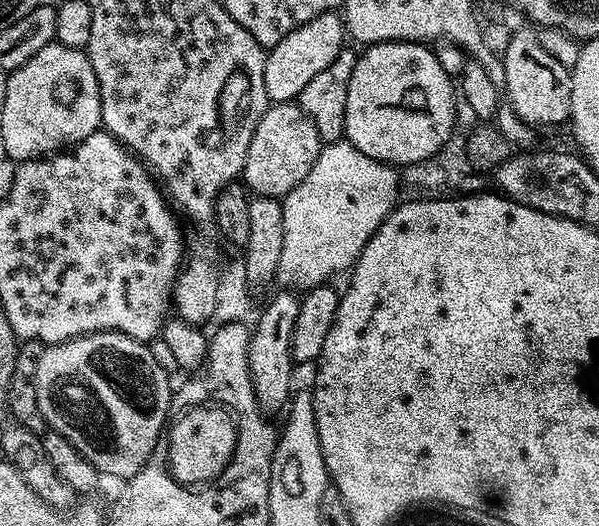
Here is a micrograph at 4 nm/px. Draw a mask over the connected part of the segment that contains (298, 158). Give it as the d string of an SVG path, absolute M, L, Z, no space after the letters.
M296 101L272 103L259 120L255 136L251 136L251 148L247 148L247 160L241 173L245 189L259 198L284 199L291 188L311 172L311 164L315 164L322 145L312 118L301 111Z

